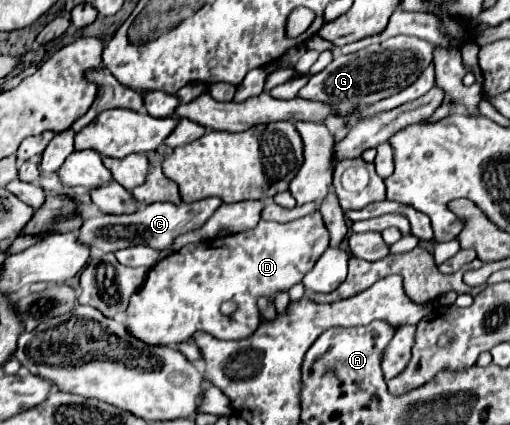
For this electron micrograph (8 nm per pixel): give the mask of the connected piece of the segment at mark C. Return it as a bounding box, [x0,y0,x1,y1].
[78,198,222,252]

